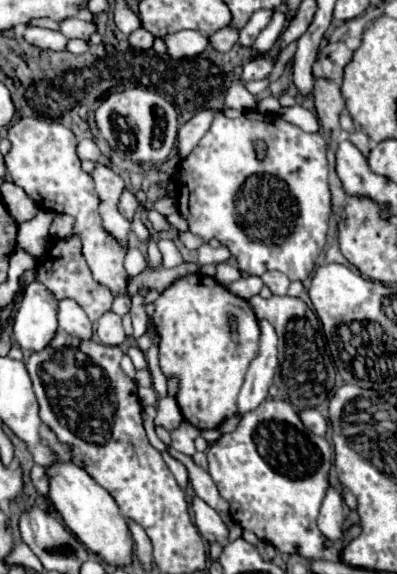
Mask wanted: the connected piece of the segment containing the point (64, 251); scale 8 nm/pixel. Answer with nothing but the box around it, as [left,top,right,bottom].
[36,234,114,322]

